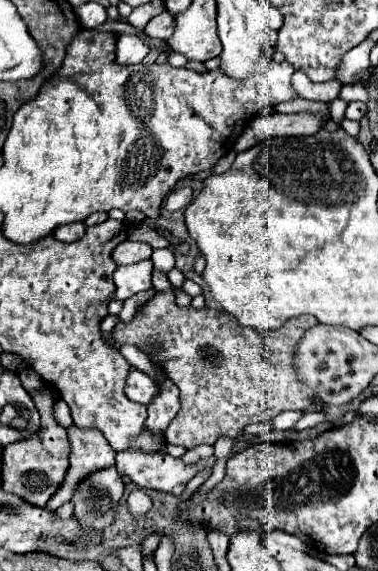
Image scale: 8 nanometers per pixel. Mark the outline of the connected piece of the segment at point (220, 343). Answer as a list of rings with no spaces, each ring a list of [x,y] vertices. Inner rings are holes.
[[[172,291],[156,293],[138,315],[132,317],[130,323],[118,321],[112,339],[118,345],[150,345],[154,347],[154,361],[162,367],[166,377],[180,389],[180,411],[170,421],[164,437],[166,443],[182,445],[186,449],[208,443],[212,445],[220,435],[228,435],[232,439],[240,437],[242,429],[250,423],[262,423],[274,419],[282,411],[306,411],[312,405],[314,393],[298,383],[294,369],[292,369],[292,353],[300,337],[306,329],[318,325],[318,319],[312,315],[290,319],[284,327],[278,331],[268,331],[264,337],[260,331],[254,331],[252,327],[242,327],[232,315],[218,313],[210,309],[192,309],[192,307],[178,307],[174,301]]]

